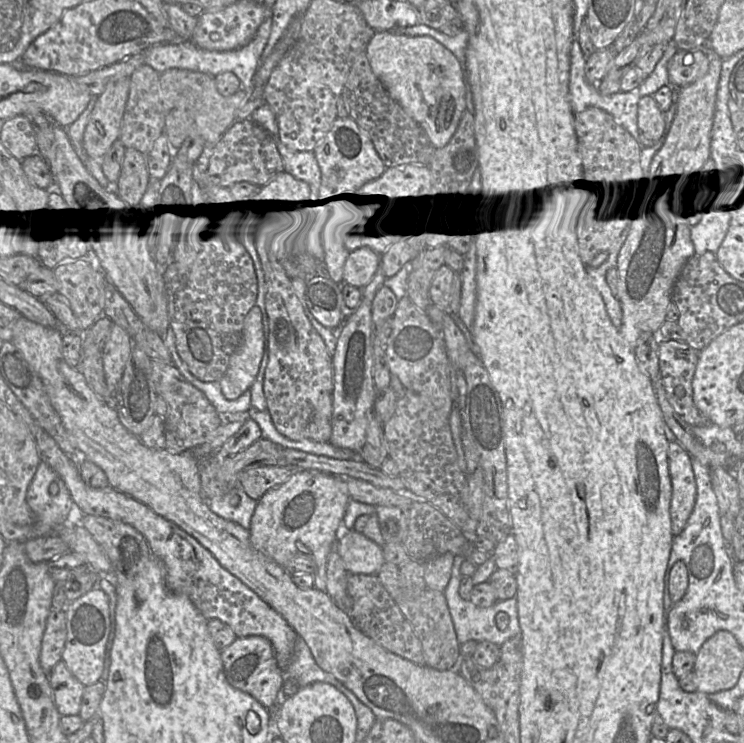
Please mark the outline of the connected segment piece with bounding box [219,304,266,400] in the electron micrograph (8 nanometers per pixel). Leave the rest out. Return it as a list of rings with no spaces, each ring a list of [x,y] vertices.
[[[255,304],[245,317],[240,344],[231,355],[228,368],[219,380],[228,399],[235,400],[249,391],[259,373],[265,352],[263,314]]]

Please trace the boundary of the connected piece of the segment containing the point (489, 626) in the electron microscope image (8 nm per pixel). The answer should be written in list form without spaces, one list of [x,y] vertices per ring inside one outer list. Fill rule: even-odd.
[[[454,556],[451,578],[446,589],[443,591],[449,612],[451,614],[457,639],[460,643],[465,643],[470,640],[487,640],[500,646],[507,640],[521,633],[518,618],[517,599],[514,597],[503,601],[496,601],[490,607],[478,607],[470,600],[463,599],[459,594],[459,587],[461,579],[463,578],[463,575],[461,575],[460,572],[460,567],[464,560],[465,558],[463,556]],[[499,612],[506,613],[509,617],[509,623],[505,630],[500,630],[497,627],[496,616]]]

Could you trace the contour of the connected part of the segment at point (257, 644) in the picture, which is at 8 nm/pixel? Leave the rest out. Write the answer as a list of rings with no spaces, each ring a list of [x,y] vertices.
[[[262,636],[237,638],[231,645],[220,651],[223,669],[229,684],[255,698],[264,707],[276,704],[282,689],[285,673],[278,666],[271,642]]]

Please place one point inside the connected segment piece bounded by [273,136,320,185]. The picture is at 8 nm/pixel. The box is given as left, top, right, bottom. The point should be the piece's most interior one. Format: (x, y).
(303, 166)

